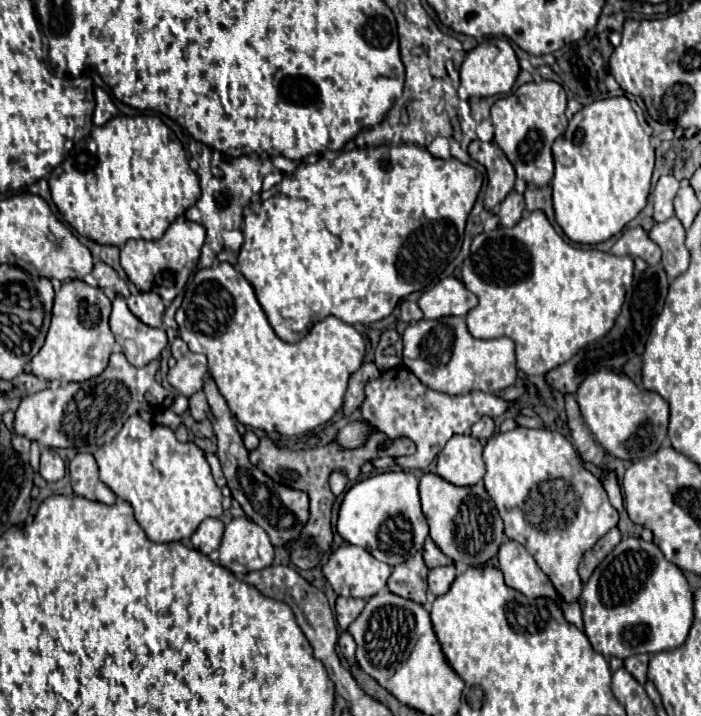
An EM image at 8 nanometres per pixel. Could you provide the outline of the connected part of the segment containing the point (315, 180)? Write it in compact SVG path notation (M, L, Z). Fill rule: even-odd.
M380 144L380 146L366 146L366 148L354 148L354 150L344 150L336 158L318 158L314 164L310 162L300 162L298 168L290 174L282 176L282 182L272 186L270 190L262 190L260 196L248 206L244 224L242 224L242 234L244 234L244 244L238 254L238 264L240 272L244 278L252 284L256 298L274 328L274 332L284 340L284 342L298 342L302 340L308 330L324 320L328 314L334 314L346 324L372 324L378 322L386 316L392 314L396 304L418 290L426 290L428 286L434 286L444 272L444 268L458 256L460 244L464 238L464 226L466 218L476 202L476 196L482 186L482 174L456 160L456 158L434 158L426 148L416 146L416 144Z

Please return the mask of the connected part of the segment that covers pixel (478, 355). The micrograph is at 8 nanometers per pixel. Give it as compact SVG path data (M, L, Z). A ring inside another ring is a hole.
M460 316L412 322L404 330L402 342L402 362L416 374L416 378L428 388L450 396L468 394L472 390L500 394L502 390L512 386L518 376L514 342L510 338L478 340L468 332L466 322Z

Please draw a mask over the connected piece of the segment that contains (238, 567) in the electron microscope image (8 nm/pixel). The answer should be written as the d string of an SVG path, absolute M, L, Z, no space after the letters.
M234 518L224 532L218 548L220 566L234 574L264 570L274 560L274 546L268 534L248 518Z

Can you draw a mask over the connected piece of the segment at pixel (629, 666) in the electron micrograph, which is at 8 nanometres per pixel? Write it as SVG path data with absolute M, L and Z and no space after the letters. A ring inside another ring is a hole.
M634 654L634 656L628 656L628 658L624 660L624 668L626 668L640 684L644 684L644 682L646 682L646 674L648 674L648 660L650 660L648 654Z

